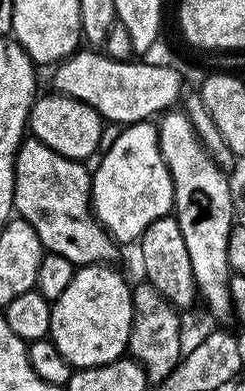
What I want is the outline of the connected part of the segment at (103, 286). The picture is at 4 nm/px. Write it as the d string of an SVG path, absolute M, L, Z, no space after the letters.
M111 264L78 267L65 292L51 303L49 337L72 368L104 366L128 353L127 341L134 318L132 287L115 268Z

